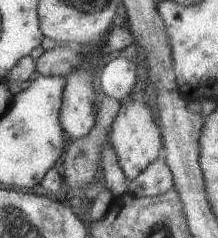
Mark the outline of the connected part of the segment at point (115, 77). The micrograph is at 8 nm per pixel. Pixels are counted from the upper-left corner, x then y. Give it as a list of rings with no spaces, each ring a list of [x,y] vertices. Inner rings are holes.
[[[119,56],[104,65],[97,86],[99,92],[122,103],[129,98],[136,81],[136,65]]]

